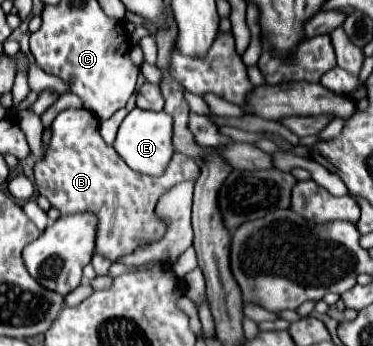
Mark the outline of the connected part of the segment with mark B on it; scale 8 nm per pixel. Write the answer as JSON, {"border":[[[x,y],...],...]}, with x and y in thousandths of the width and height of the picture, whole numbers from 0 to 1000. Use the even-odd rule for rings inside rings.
{"border":[[[188,312],[150,335],[139,353],[139,399],[129,410],[123,457],[97,474],[97,543],[134,578],[161,618],[204,618],[247,607],[263,624],[257,728],[316,757],[327,740],[354,734],[391,699],[418,699],[445,671],[445,647],[418,624],[413,595],[424,572],[461,538],[531,514],[531,474],[493,445],[466,445],[450,491],[434,509],[386,509],[332,474],[332,462],[295,428],[263,376],[268,353],[231,312]]]}

